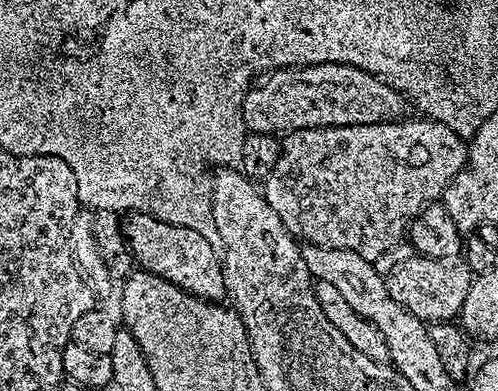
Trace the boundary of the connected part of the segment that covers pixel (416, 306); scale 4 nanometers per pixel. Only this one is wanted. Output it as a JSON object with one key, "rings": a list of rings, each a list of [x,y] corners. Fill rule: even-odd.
{"rings":[[[410,257],[401,259],[391,271],[386,271],[389,296],[393,296],[393,300],[397,300],[397,304],[401,304],[410,314],[428,324],[458,319],[473,279],[466,261]]]}

